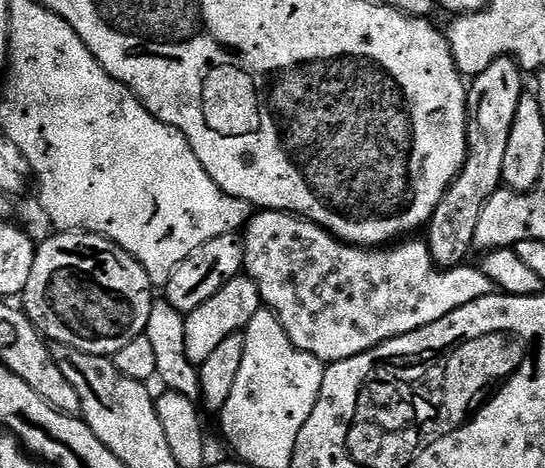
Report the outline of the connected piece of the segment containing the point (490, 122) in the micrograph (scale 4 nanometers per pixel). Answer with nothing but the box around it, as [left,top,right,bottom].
[424,57,524,269]

